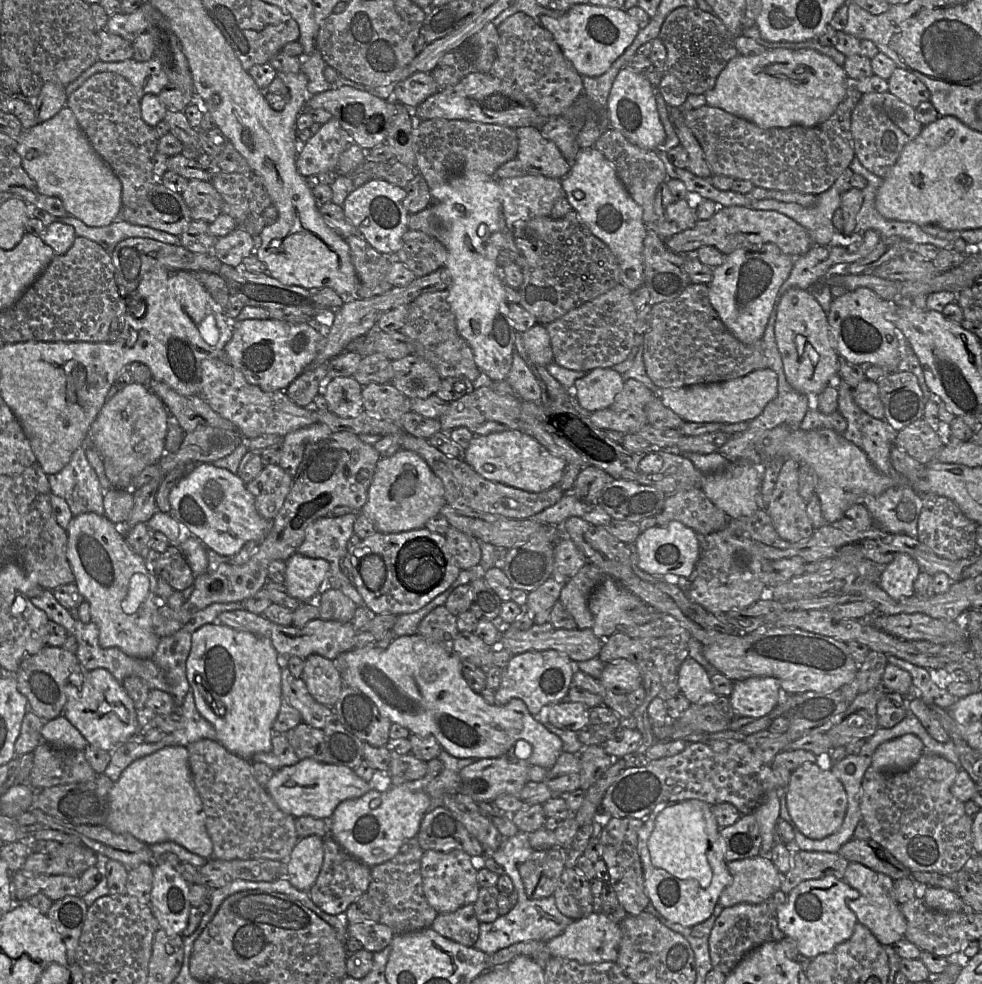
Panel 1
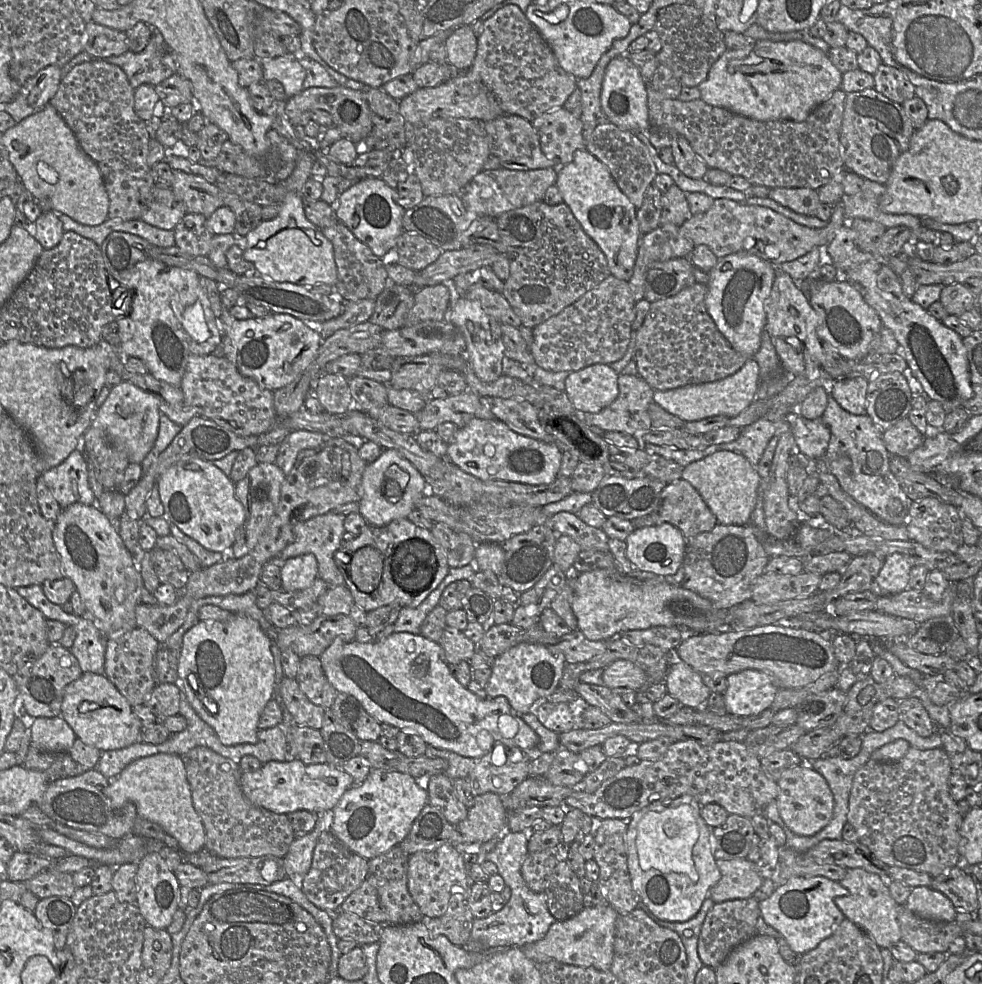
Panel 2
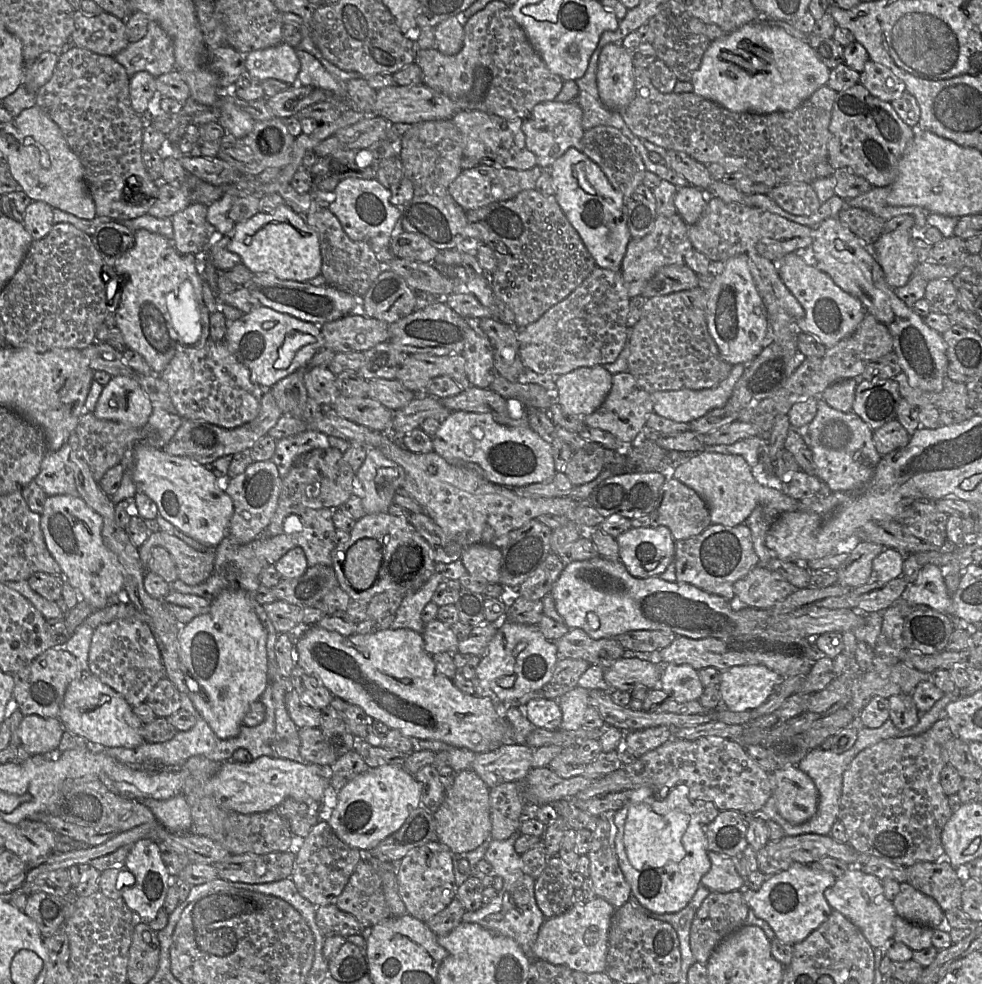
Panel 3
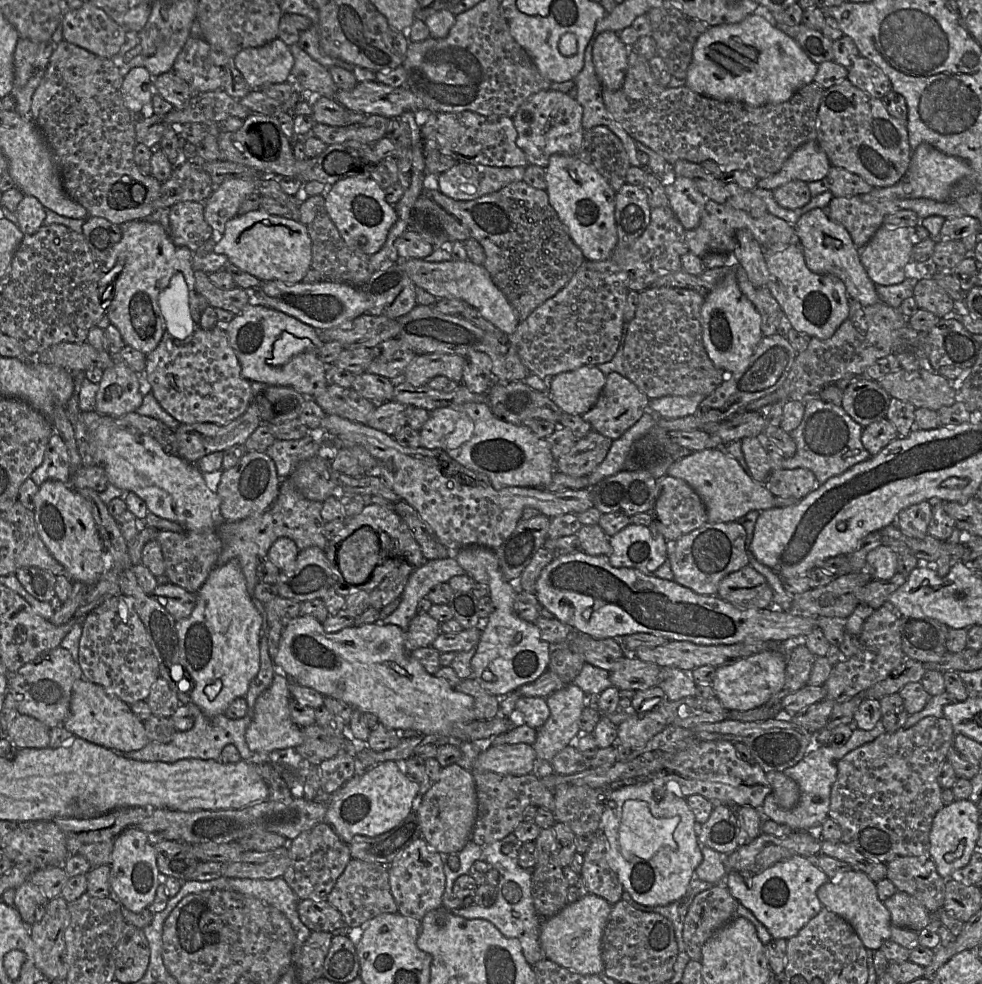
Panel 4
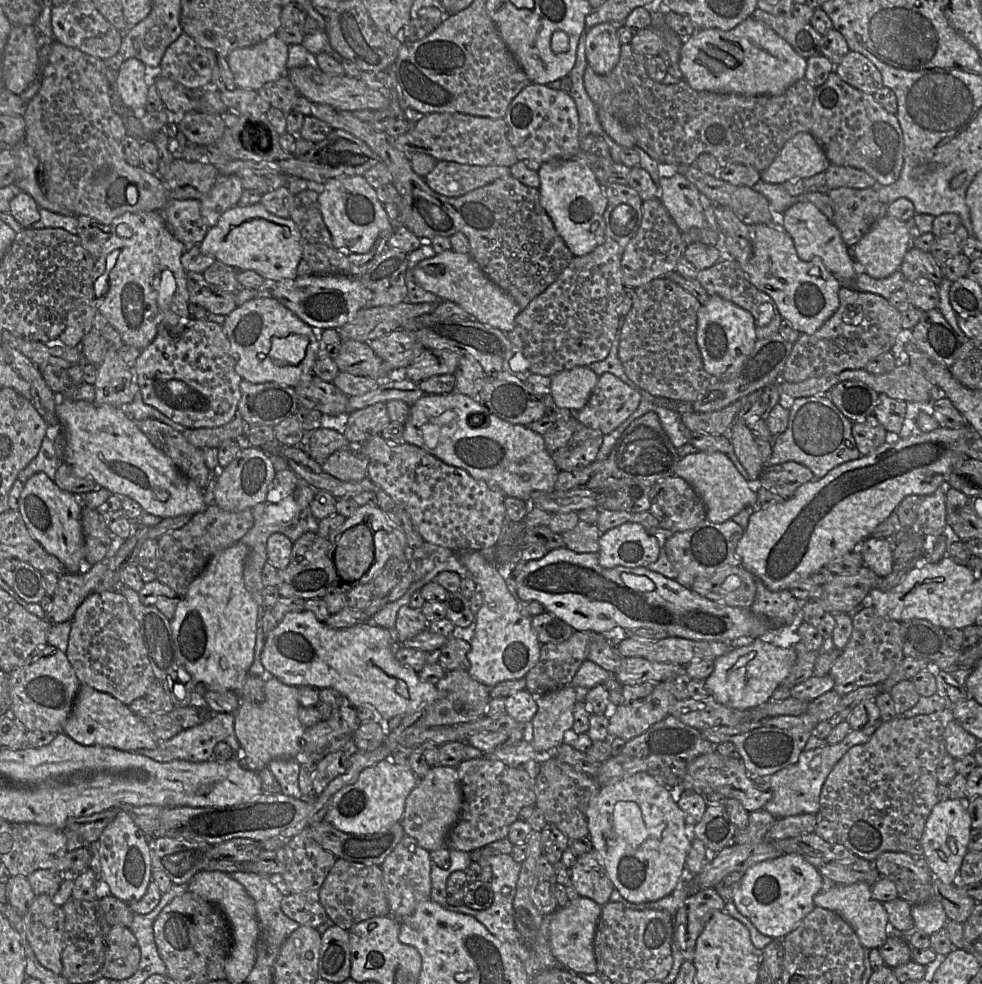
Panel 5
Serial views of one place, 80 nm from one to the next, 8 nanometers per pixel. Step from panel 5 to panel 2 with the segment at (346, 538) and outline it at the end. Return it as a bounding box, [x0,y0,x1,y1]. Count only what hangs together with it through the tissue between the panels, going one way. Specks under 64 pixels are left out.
[349,546,384,592]

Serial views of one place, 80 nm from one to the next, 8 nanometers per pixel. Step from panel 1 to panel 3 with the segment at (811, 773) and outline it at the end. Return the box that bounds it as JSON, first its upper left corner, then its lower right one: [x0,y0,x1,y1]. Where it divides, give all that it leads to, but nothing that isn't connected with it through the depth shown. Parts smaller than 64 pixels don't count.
[770,766,819,824]

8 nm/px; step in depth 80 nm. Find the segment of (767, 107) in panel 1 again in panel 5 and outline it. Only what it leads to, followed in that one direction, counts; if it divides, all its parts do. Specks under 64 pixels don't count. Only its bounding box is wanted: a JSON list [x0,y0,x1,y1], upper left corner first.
[679,16,807,96]

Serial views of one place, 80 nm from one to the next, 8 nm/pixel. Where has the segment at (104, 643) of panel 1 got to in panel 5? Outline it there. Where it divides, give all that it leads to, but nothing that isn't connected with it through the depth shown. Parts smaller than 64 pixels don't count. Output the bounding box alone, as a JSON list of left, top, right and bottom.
[17,472,86,574]

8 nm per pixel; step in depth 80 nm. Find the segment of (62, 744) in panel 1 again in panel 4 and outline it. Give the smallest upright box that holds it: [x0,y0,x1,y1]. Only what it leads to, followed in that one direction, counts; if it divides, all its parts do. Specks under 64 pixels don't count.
[4,714,50,749]

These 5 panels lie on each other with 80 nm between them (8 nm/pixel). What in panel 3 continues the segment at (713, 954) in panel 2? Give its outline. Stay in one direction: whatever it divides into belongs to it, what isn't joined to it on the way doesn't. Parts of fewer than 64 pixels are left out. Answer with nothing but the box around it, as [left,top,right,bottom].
[690,891,749,965]

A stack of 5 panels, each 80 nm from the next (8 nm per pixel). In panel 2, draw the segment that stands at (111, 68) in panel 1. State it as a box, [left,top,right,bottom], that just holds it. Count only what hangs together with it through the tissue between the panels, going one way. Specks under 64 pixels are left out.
[105,30,173,89]

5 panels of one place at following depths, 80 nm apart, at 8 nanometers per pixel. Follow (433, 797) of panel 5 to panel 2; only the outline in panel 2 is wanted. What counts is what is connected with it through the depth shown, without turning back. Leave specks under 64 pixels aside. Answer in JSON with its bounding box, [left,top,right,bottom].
[457,792,508,843]

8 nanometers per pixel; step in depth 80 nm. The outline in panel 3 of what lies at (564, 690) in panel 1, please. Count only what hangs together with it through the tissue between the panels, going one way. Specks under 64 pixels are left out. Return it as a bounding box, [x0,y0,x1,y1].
[476,617,559,705]

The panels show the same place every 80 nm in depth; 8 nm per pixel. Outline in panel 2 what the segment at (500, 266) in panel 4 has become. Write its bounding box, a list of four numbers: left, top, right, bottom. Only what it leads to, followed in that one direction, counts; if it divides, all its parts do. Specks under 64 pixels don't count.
[494,200,611,329]

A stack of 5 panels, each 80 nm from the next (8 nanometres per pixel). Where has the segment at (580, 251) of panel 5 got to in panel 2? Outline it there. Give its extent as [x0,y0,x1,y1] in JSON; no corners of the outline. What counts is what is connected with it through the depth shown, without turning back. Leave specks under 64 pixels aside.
[555,149,642,281]

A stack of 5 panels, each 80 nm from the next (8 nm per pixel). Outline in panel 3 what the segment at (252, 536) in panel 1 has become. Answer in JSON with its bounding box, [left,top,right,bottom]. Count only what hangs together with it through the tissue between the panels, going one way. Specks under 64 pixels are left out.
[120,443,234,548]

